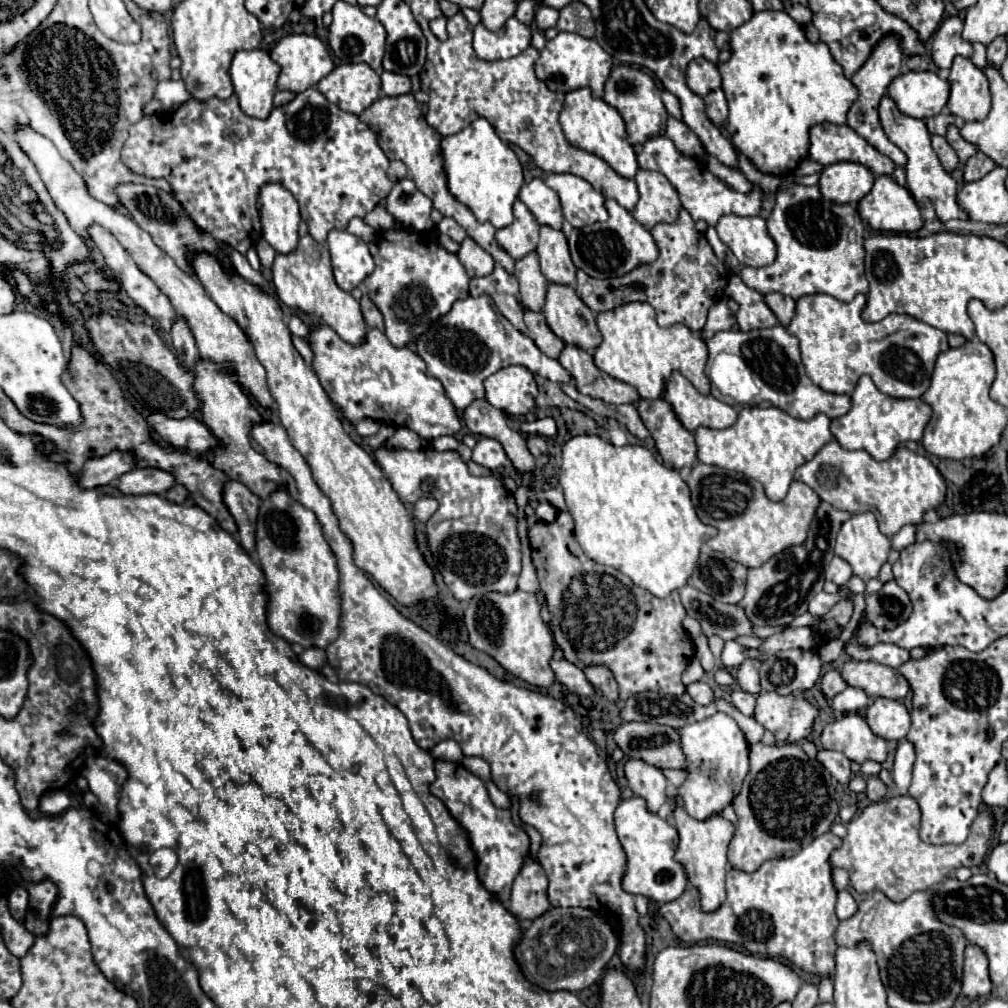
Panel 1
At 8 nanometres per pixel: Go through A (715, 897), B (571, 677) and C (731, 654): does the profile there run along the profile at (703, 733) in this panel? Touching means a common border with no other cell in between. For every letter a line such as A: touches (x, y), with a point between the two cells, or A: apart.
A: touches (688, 813)
B: apart
C: apart

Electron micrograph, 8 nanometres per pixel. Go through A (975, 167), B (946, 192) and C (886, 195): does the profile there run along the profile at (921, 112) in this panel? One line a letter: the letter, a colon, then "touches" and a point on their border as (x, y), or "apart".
A: apart
B: touches (902, 112)
C: apart

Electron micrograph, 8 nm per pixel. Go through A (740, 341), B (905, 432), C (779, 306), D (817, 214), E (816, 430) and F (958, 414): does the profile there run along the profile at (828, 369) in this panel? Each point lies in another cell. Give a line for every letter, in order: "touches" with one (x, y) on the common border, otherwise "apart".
A: touches (805, 370)
B: touches (880, 390)
C: touches (793, 315)
D: touches (832, 296)
E: apart
F: touches (933, 371)

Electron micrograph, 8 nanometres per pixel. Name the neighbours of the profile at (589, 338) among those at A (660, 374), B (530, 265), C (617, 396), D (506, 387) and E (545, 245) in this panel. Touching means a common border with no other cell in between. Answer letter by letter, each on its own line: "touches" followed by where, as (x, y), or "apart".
A: touches (600, 333)
B: touches (545, 297)
C: touches (579, 347)
D: apart
E: touches (561, 284)

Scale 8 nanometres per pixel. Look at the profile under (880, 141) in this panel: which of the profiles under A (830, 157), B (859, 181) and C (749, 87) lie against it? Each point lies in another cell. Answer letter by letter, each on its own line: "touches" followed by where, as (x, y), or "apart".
A: touches (870, 143)
B: apart
C: touches (854, 100)

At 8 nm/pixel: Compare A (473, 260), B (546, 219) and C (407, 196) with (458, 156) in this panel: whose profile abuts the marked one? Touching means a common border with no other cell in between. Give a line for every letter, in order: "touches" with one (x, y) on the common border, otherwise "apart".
A: apart
B: touches (520, 190)
C: apart

